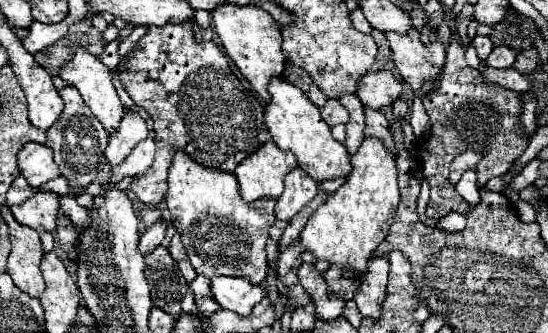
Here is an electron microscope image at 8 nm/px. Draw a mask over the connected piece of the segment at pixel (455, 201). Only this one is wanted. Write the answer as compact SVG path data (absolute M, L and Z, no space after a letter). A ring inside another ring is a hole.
M456 40L450 42L446 50L444 70L440 74L438 88L422 98L424 108L430 116L432 130L430 138L420 140L416 146L420 168L430 184L430 202L426 208L429 218L440 219L449 212L466 212L468 202L454 190L448 180L448 162L460 156L464 150L476 150L482 154L478 164L478 186L482 188L492 176L500 176L510 170L510 166L528 148L528 136L520 136L520 116L522 98L514 90L502 88L482 80L480 70L474 70L464 60L464 46Z

